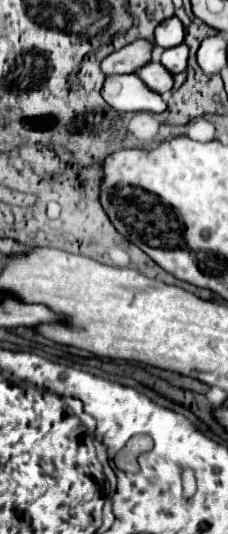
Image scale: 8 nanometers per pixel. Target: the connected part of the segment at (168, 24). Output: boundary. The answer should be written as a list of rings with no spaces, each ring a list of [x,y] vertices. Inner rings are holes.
[[[177,16],[161,22],[155,30],[155,42],[161,46],[161,48],[173,48],[173,46],[179,46],[183,44],[183,38],[185,38],[185,28],[181,24],[181,20]]]

